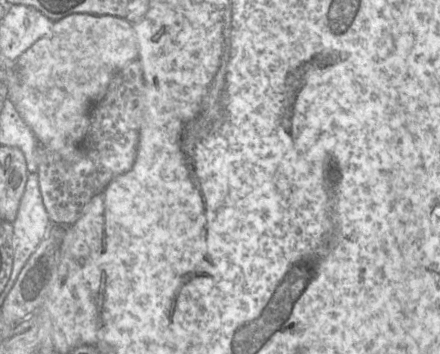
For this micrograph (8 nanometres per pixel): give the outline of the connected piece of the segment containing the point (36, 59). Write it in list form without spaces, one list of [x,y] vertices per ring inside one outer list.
[[[74,13],[55,21],[51,31],[36,41],[29,49],[23,52],[14,63],[14,70],[7,70],[8,99],[13,103],[17,112],[31,129],[38,143],[57,152],[64,160],[76,162],[79,160],[83,142],[90,125],[90,110],[105,94],[114,74],[132,60],[138,59],[139,48],[133,24],[123,18],[112,15],[93,15],[87,13]]]

